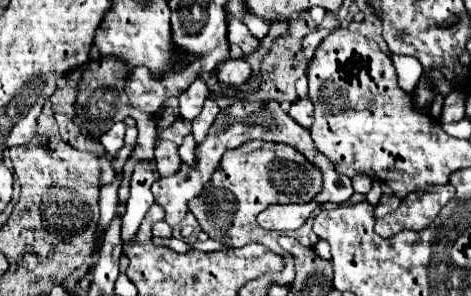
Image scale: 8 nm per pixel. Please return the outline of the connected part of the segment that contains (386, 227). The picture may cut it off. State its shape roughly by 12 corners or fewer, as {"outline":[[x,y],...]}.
{"outline":[[415,192],[395,212],[377,218],[375,232],[391,238],[423,230],[453,196]]}

